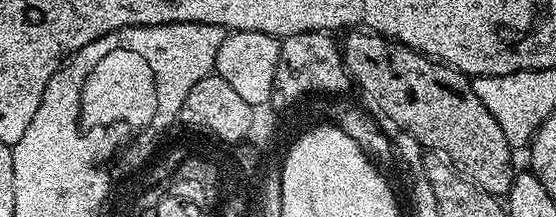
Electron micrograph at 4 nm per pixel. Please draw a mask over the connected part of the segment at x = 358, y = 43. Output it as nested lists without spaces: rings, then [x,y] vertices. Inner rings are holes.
[[[353,29],[345,32],[343,37],[344,66],[348,68],[349,78],[354,82],[355,88],[357,85],[397,125],[397,130],[414,135],[414,139],[418,139],[418,143],[423,145],[425,150],[445,157],[469,181],[490,196],[497,199],[507,198],[512,180],[518,172],[517,166],[512,166],[514,150],[506,143],[506,135],[502,135],[498,119],[494,119],[494,115],[486,111],[486,103],[482,103],[482,99],[474,95],[471,80],[465,74],[380,33]]]

